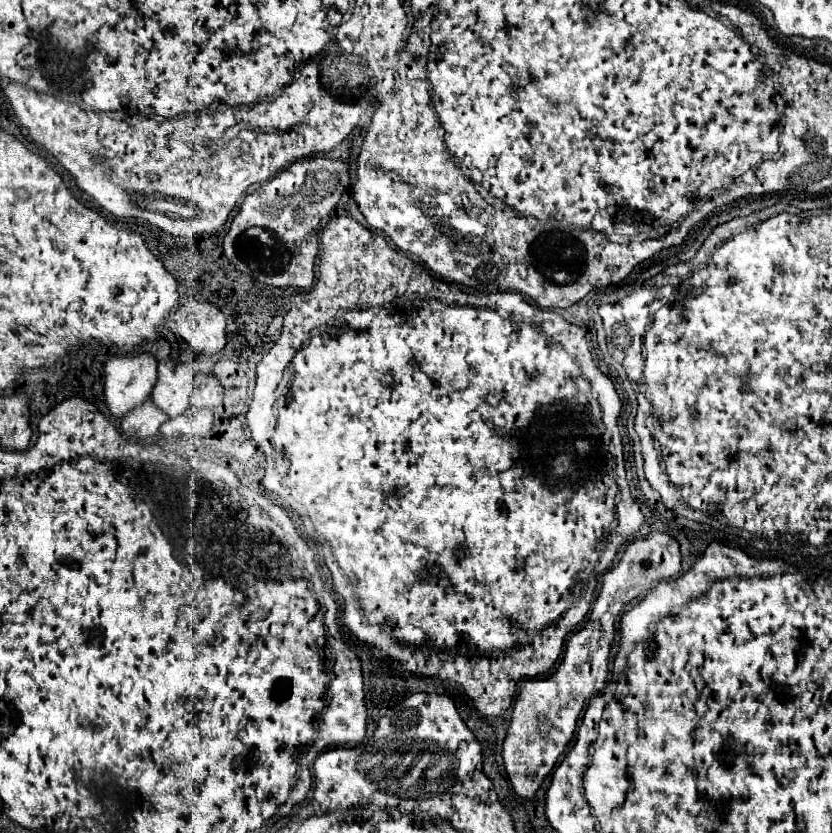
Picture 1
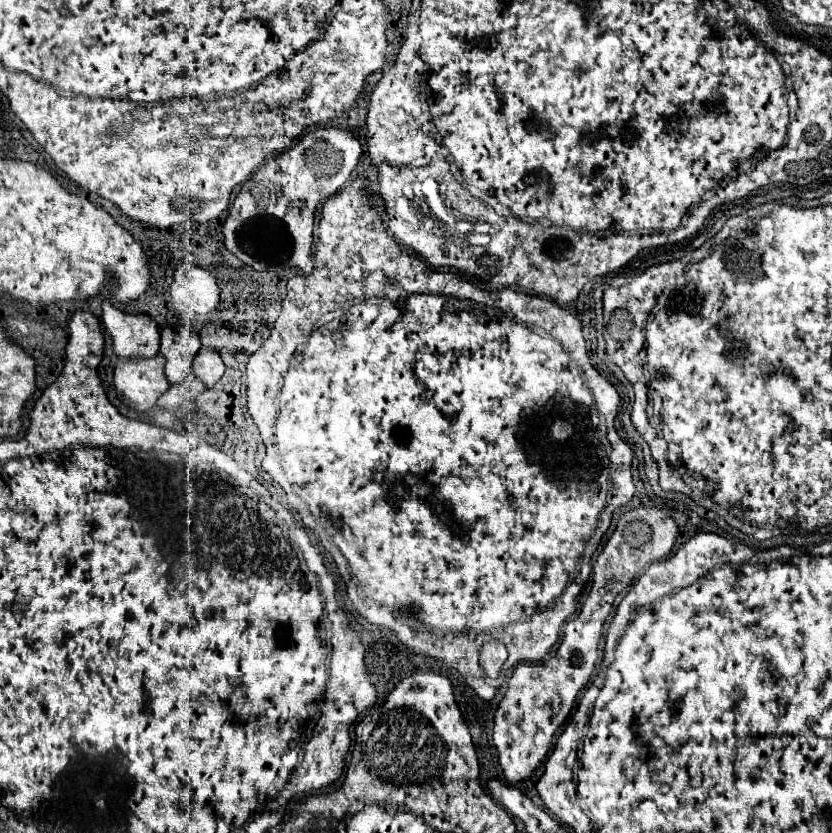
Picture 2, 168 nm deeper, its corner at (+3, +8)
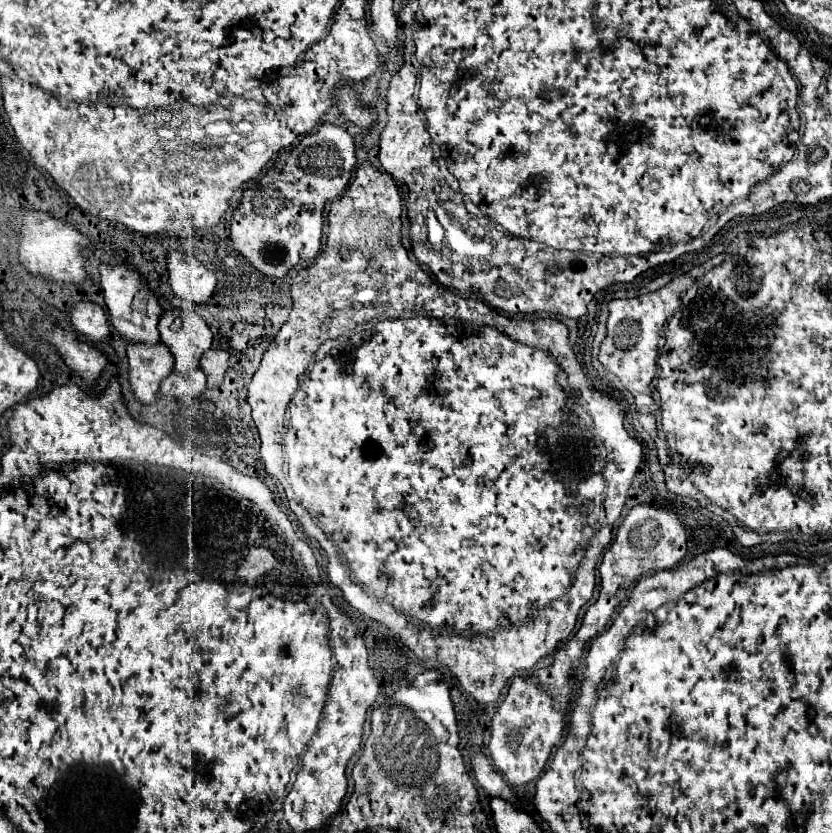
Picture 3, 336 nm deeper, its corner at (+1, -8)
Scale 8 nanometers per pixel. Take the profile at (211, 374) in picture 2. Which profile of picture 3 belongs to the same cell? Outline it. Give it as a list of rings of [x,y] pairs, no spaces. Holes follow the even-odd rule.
[[[210,348],[202,356],[202,372],[208,378],[208,388],[220,388],[226,370],[228,370],[228,352],[226,350]]]

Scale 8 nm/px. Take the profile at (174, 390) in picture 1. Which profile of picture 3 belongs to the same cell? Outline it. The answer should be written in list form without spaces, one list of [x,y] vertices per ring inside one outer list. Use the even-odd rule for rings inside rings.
[[[170,308],[162,314],[158,330],[174,356],[174,372],[186,376],[200,366],[202,354],[212,346],[208,324],[192,308]]]

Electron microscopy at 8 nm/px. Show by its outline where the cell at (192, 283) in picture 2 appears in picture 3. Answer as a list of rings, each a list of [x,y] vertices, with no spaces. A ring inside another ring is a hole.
[[[182,252],[168,254],[168,276],[174,296],[186,306],[208,306],[216,286],[214,274],[196,258]]]

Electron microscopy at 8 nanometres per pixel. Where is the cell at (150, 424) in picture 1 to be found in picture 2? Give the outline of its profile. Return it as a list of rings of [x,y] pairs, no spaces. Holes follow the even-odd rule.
[[[152,356],[150,360],[120,360],[114,370],[114,386],[120,398],[136,412],[150,410],[158,396],[168,390],[164,376],[164,356]]]

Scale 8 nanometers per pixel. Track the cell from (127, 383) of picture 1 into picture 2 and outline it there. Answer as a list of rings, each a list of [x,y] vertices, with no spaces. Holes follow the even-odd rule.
[[[110,300],[102,302],[102,322],[114,342],[118,358],[156,356],[160,350],[160,328],[148,314],[128,314]]]

